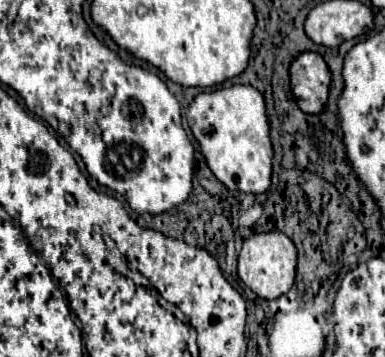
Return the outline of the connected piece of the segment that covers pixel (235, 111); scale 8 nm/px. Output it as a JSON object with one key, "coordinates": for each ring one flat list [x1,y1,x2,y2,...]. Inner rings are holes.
{"coordinates":[[243,84,199,92,187,108,187,124,201,146,207,166,229,190,261,194,269,188,273,148,261,92]]}

